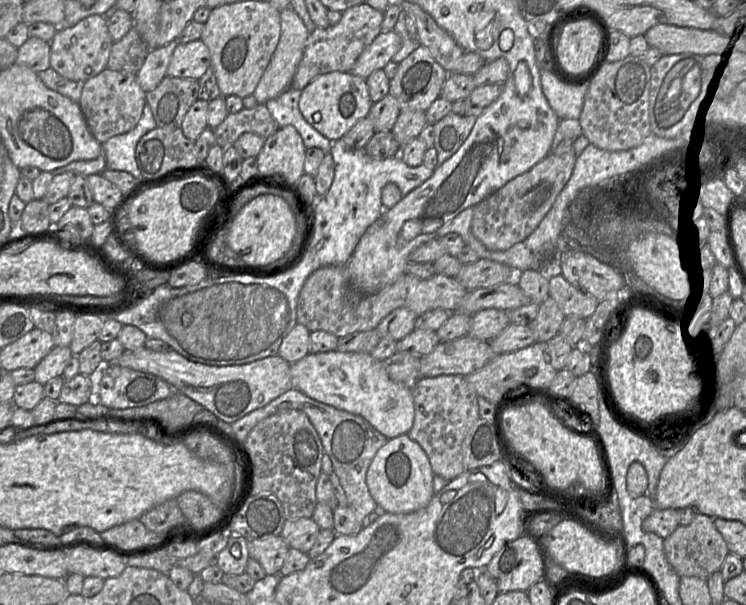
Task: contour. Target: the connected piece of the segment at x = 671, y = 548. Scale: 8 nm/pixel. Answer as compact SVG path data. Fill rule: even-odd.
M700 513L695 514L689 525L679 525L663 543L666 558L679 577L707 580L713 573L721 570L725 558L730 553L713 519Z

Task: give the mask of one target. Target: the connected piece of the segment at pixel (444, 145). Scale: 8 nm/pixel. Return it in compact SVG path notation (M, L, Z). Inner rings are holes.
M450 112L433 124L438 165L443 164L458 151L470 135L476 120L475 116L459 116Z

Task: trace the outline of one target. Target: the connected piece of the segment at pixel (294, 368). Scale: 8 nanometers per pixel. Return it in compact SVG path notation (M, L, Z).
M309 353L290 364L290 373L293 388L318 402L362 416L388 440L408 434L413 426L415 407L410 385L393 381L382 361L369 353Z

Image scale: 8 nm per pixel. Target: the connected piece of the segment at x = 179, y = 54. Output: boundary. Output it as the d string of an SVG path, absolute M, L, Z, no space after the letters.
M201 39L178 43L168 65L167 75L198 80L210 65L209 49Z

